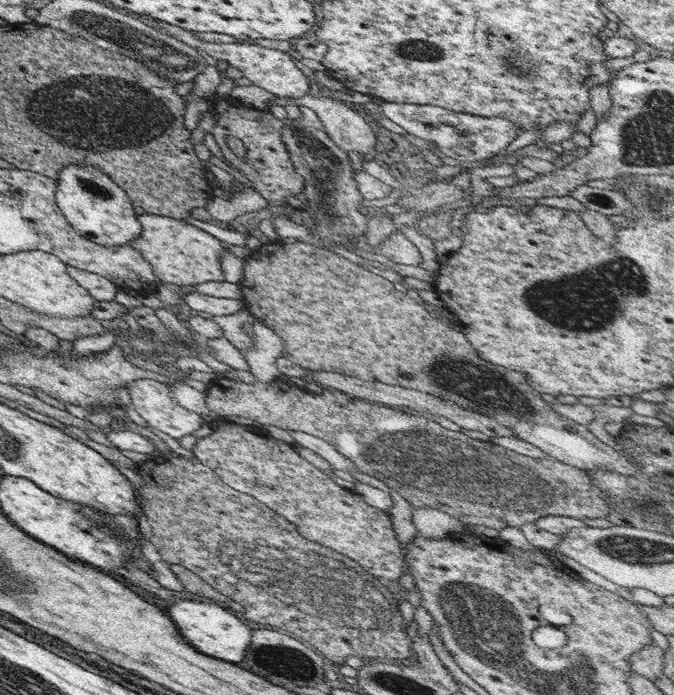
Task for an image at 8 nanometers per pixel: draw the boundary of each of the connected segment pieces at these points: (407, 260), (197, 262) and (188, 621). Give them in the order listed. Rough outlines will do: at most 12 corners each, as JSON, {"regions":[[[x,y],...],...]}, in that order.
{"regions":[[[401,230],[392,232],[381,249],[391,264],[417,267],[419,249]],[[138,215],[130,244],[158,281],[225,282],[223,242],[188,224]],[[178,602],[170,618],[206,656],[240,662],[252,628],[216,604]]]}

